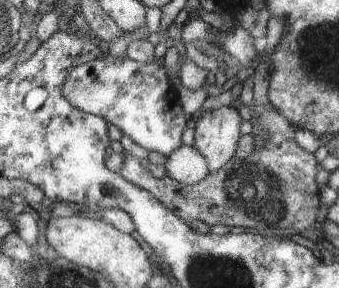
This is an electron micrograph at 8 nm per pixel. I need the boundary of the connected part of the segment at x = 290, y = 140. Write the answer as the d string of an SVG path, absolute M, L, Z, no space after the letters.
M272 16L267 23L267 44L263 52L263 64L252 68L254 95L253 101L259 116L250 119L257 142L263 144L263 136L269 138L269 142L263 144L263 148L257 148L255 154L243 160L233 159L225 164L217 172L209 174L205 180L194 185L179 184L173 178L164 176L155 178L148 168L143 168L139 158L129 151L123 150L125 164L119 170L128 181L148 190L173 210L181 220L193 224L201 220L209 227L215 224L224 224L231 228L251 228L251 232L262 233L267 236L275 236L275 232L287 232L287 228L309 230L313 224L319 224L321 216L321 196L317 174L321 168L319 160L312 152L301 148L295 142L295 130L297 128L287 120L279 111L271 108L269 98L269 80L271 80L271 54L276 52L279 42L285 34L285 20L279 16Z

